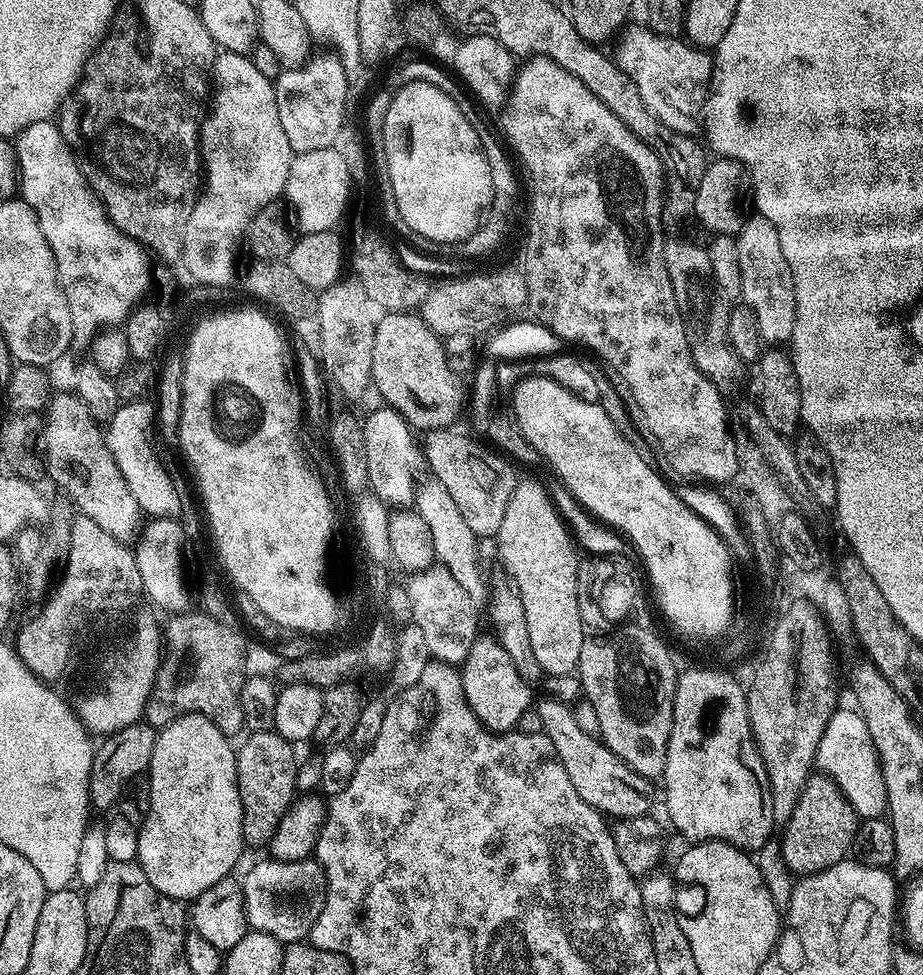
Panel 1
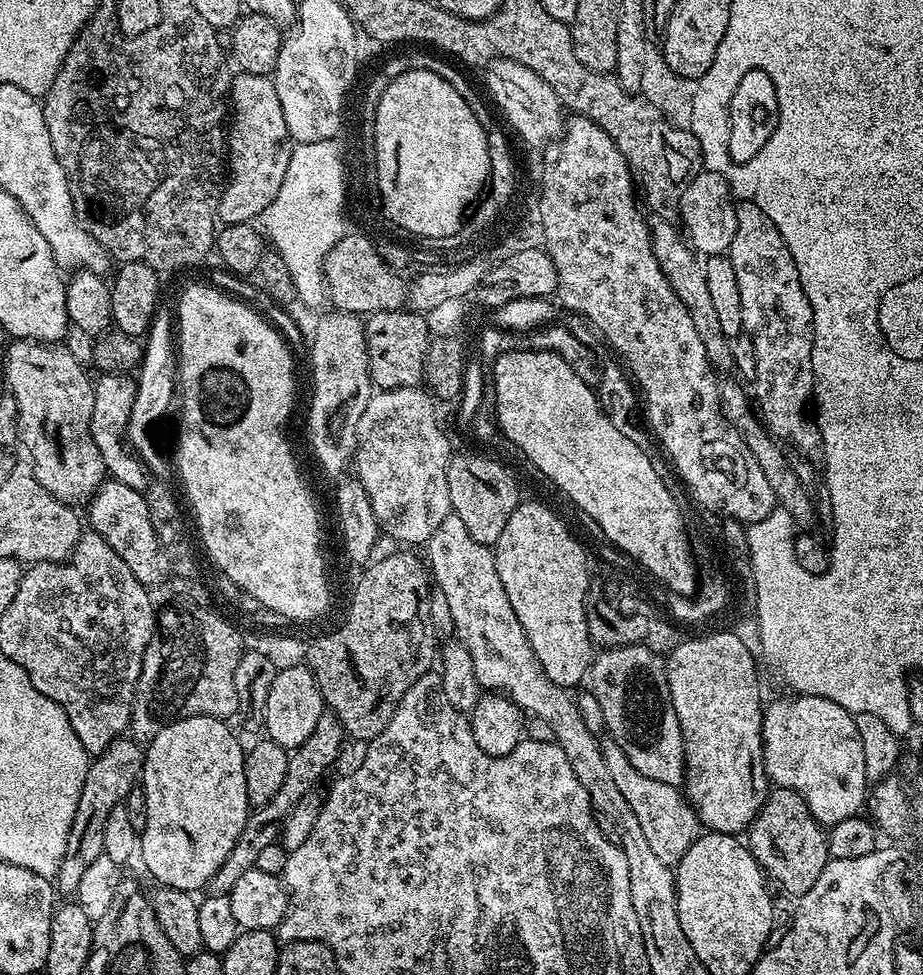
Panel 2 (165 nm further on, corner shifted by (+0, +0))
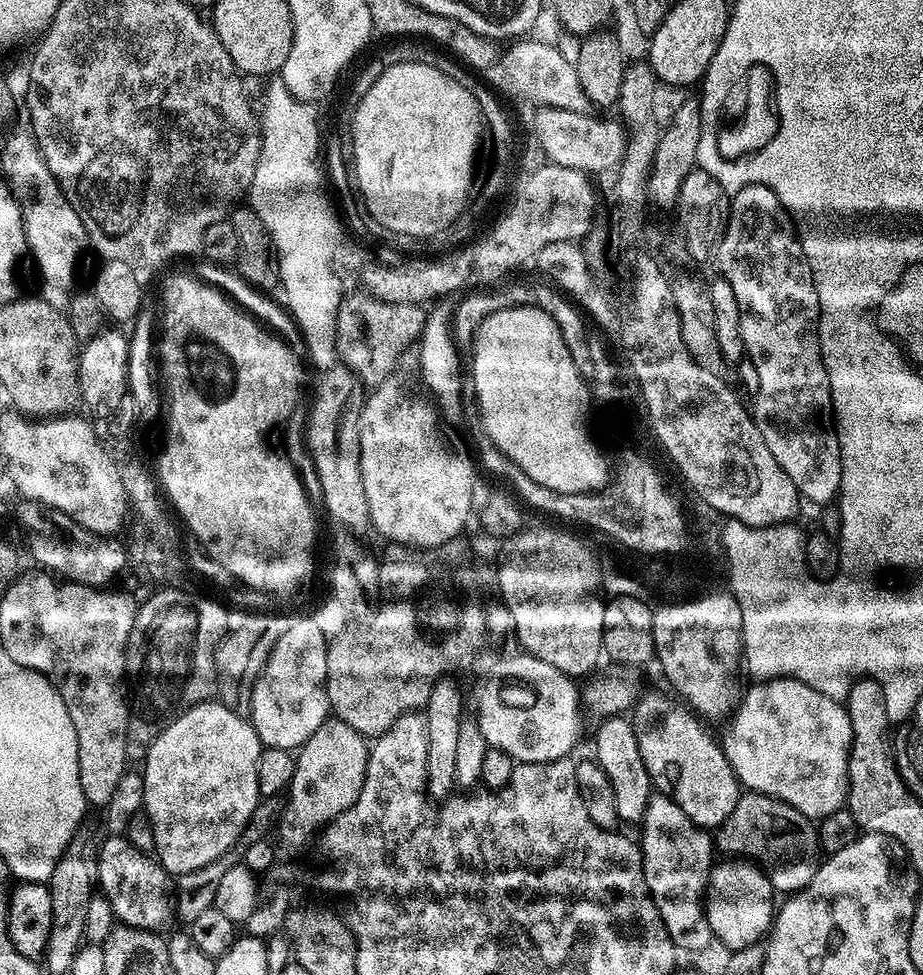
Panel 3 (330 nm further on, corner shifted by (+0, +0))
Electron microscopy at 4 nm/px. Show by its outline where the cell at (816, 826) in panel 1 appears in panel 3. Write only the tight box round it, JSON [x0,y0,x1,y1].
[714,790,822,893]

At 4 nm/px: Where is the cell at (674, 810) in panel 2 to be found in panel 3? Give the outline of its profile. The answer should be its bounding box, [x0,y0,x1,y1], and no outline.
[638,794,714,952]

